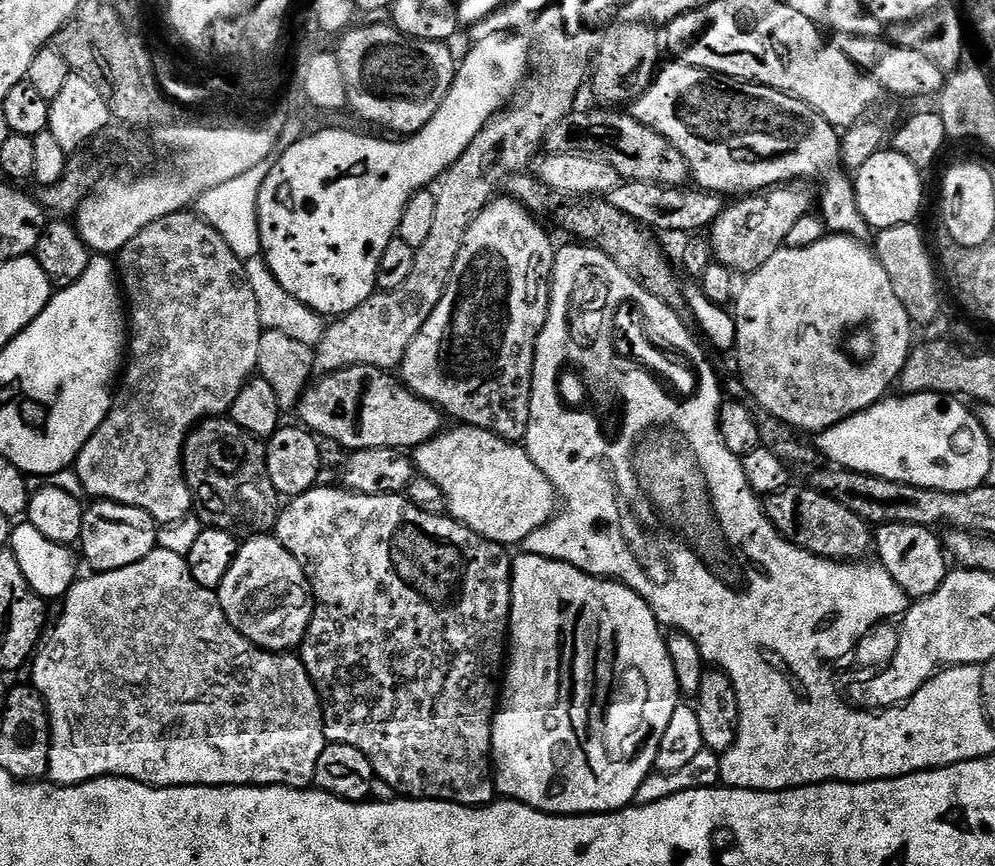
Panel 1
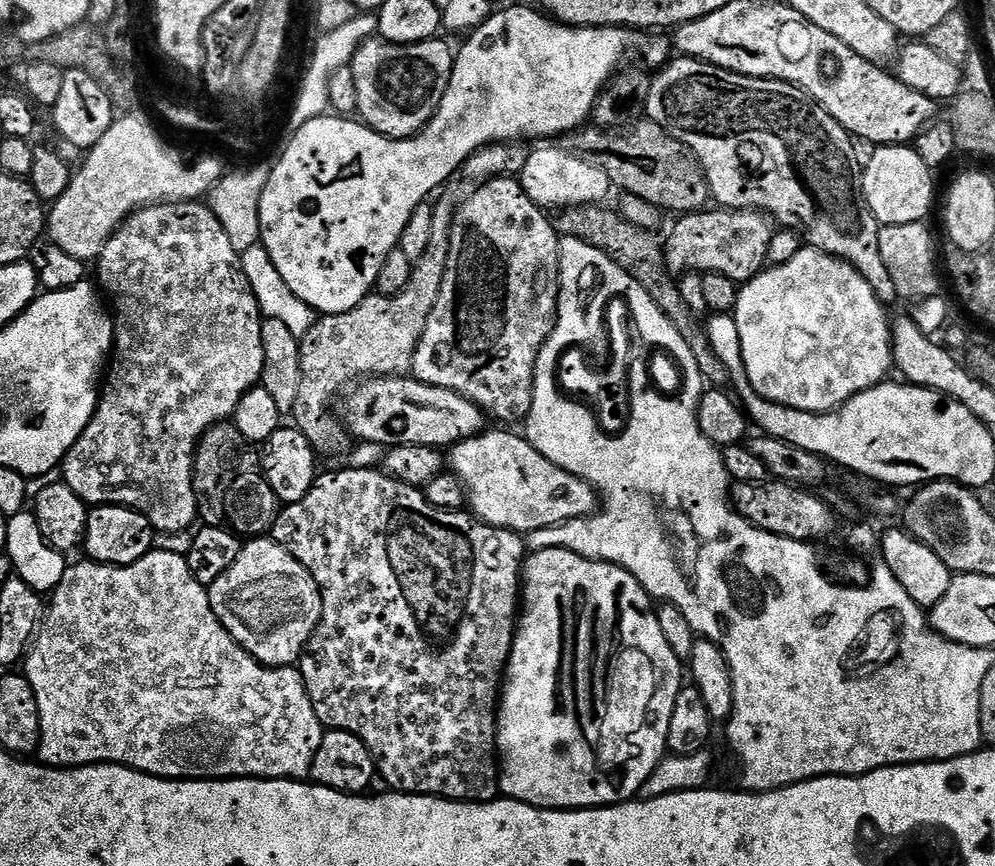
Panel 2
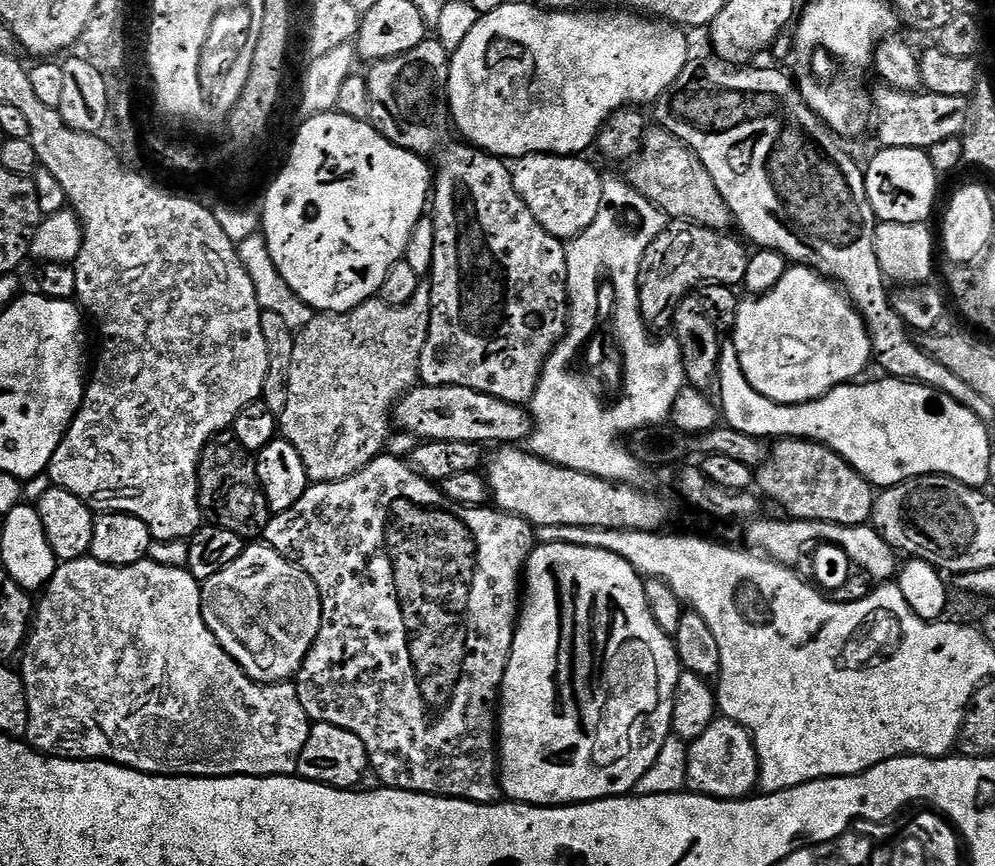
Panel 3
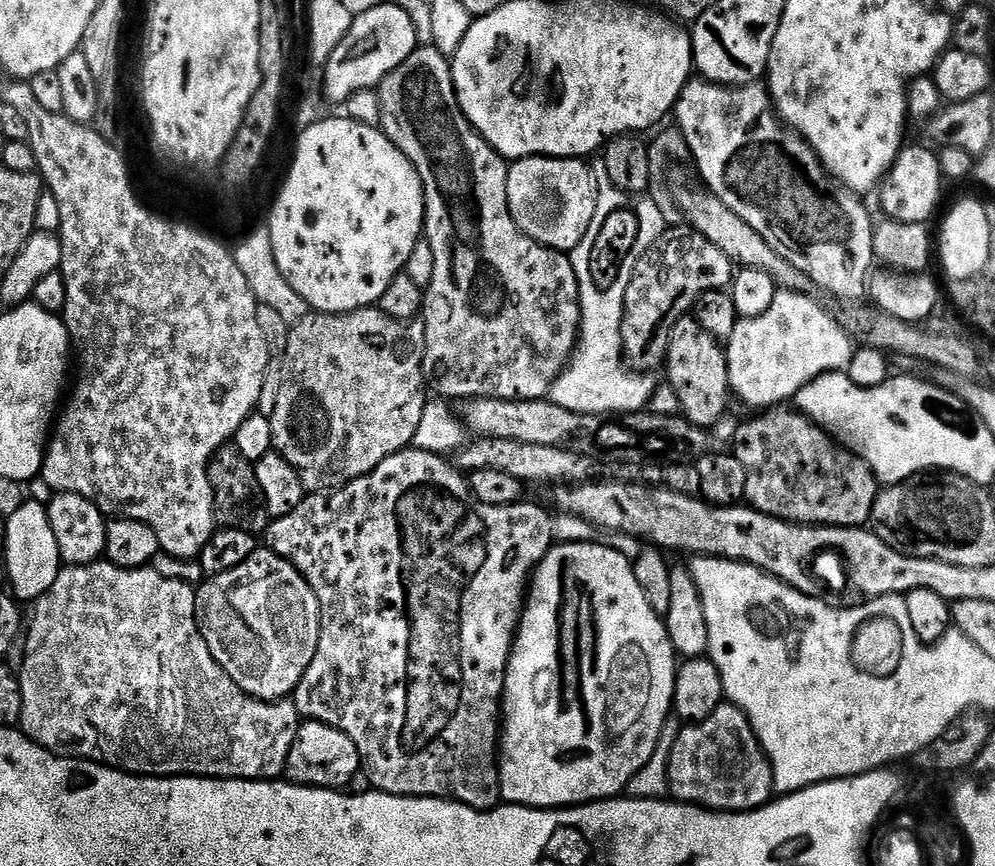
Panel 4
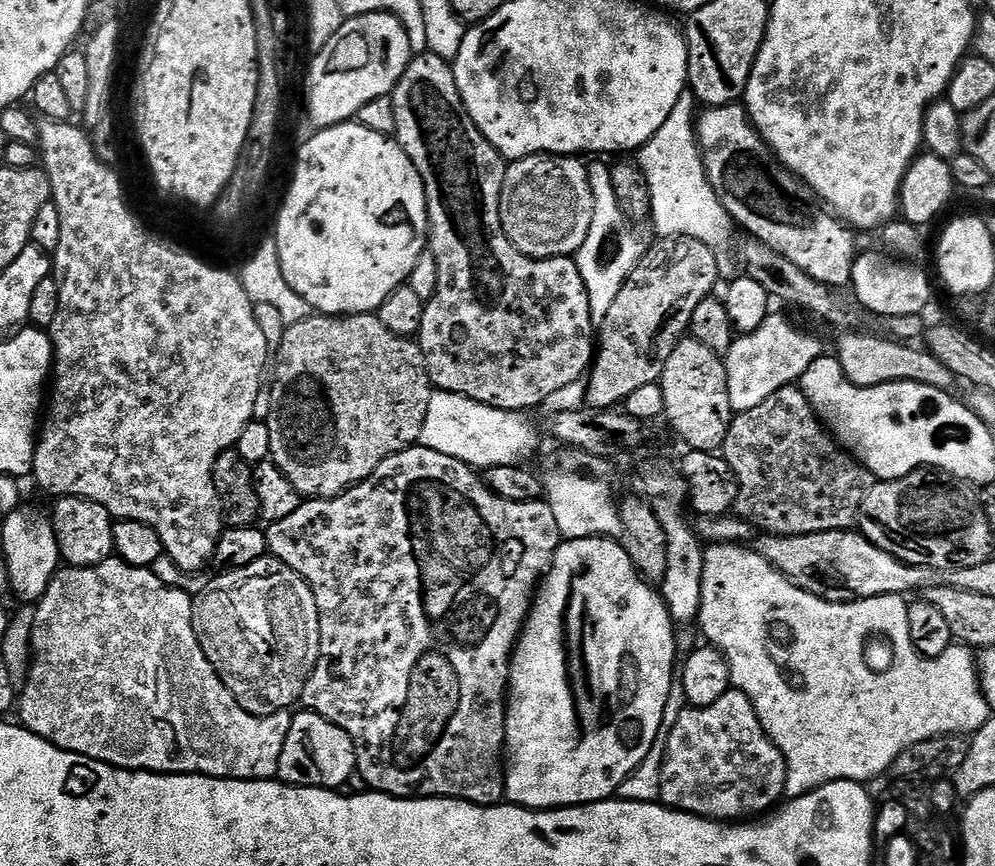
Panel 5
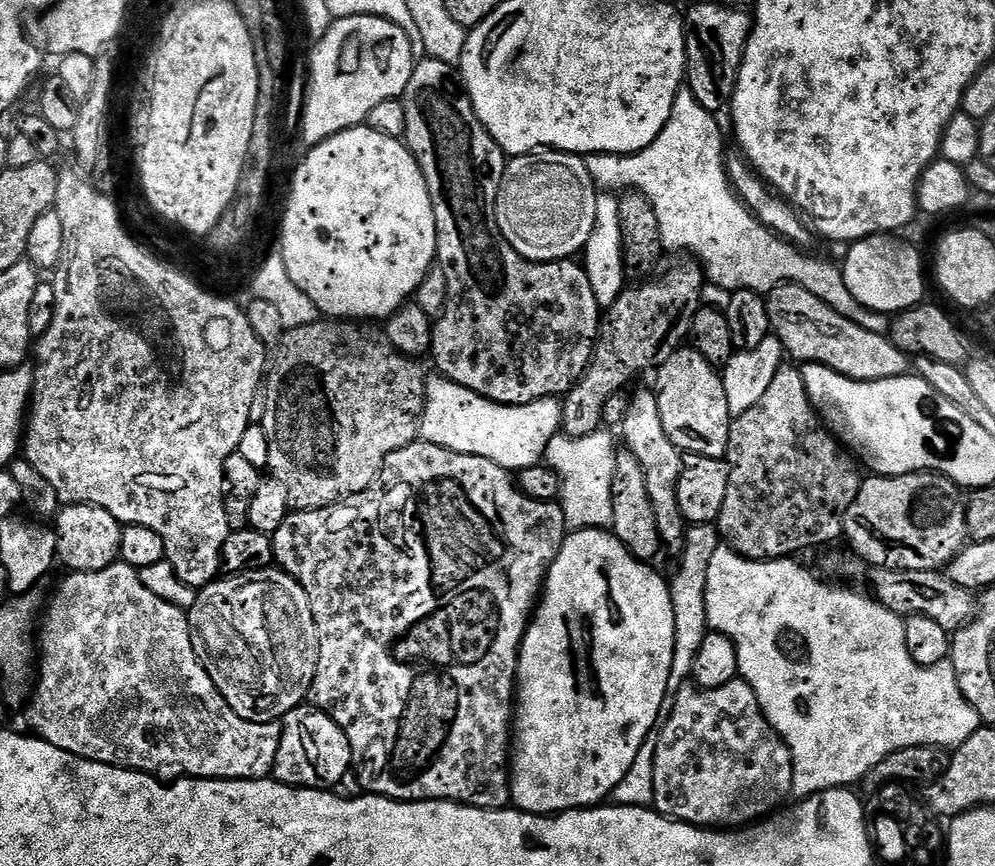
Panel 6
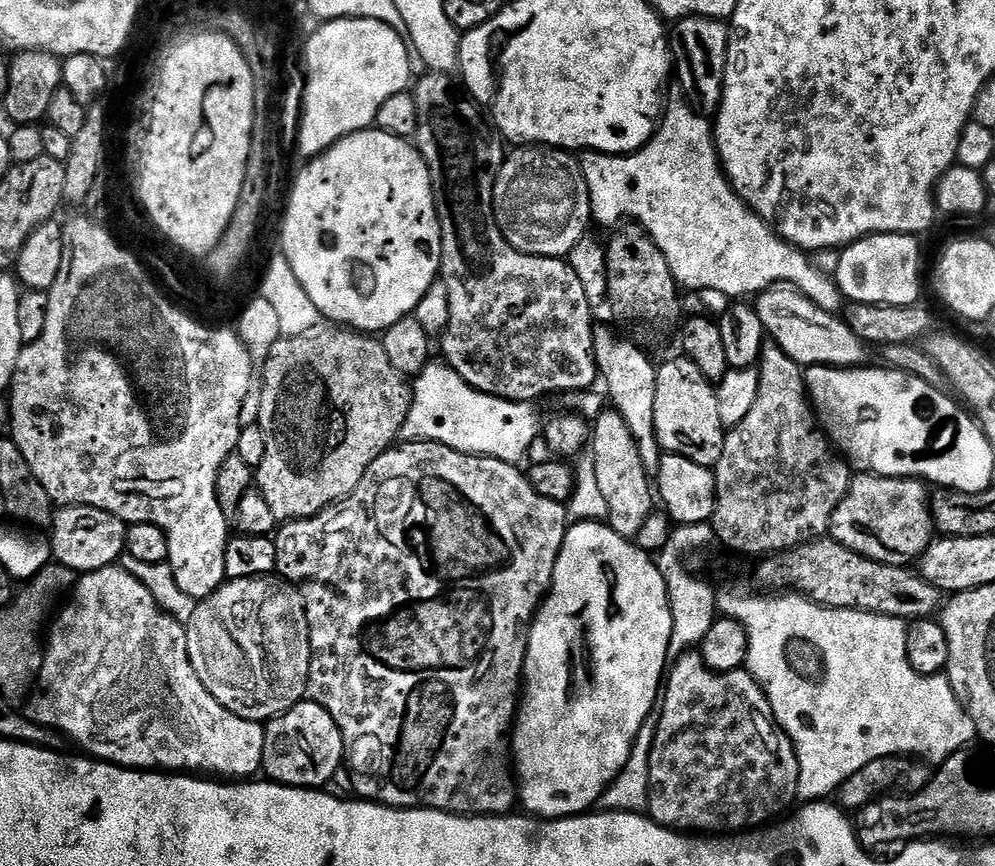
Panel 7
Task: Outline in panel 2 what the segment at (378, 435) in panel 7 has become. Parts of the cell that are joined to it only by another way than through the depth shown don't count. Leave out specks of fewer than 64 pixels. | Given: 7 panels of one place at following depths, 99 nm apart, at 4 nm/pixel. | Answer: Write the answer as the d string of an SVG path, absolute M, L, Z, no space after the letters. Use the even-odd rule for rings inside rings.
M497 142L478 149L460 167L458 179L449 180L443 191L435 197L432 204L434 226L430 230L430 246L426 246L426 254L422 254L422 258L413 263L410 282L404 292L397 296L370 294L361 304L354 306L354 310L346 310L333 316L321 315L316 325L300 340L300 385L291 415L296 416L295 427L300 429L313 451L321 457L343 456L350 448L348 429L337 417L335 420L331 412L332 399L340 391L343 393L349 385L361 378L383 378L411 373L416 347L426 330L426 322L434 310L434 302L438 302L442 278L446 276L452 219L467 193L499 176L515 177L524 169L529 149L522 145L520 142Z

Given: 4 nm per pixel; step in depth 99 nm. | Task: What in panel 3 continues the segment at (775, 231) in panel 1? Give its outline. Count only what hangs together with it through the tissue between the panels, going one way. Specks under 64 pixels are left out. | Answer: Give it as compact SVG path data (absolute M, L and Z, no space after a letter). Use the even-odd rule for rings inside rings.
M669 223L662 234L650 242L641 259L638 298L640 318L645 325L652 330L671 329L676 307L705 284L743 285L750 252L744 249L745 241L740 240L735 240L732 234L715 232L697 224Z

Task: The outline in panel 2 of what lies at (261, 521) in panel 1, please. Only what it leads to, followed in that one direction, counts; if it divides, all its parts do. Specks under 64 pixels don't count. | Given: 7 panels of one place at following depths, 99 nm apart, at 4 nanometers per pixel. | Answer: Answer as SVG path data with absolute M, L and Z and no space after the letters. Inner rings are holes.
M235 423L216 424L205 432L196 446L192 462L192 485L199 519L207 527L234 532L241 538L260 538L275 524L278 501L266 482L253 445L237 430Z

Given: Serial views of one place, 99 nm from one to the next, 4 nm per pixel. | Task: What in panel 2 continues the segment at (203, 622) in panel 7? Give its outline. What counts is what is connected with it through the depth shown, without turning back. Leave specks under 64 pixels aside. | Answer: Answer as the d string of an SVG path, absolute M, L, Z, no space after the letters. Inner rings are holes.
M271 538L249 539L236 561L207 590L210 606L230 638L266 668L295 665L322 614L320 587L310 570Z

